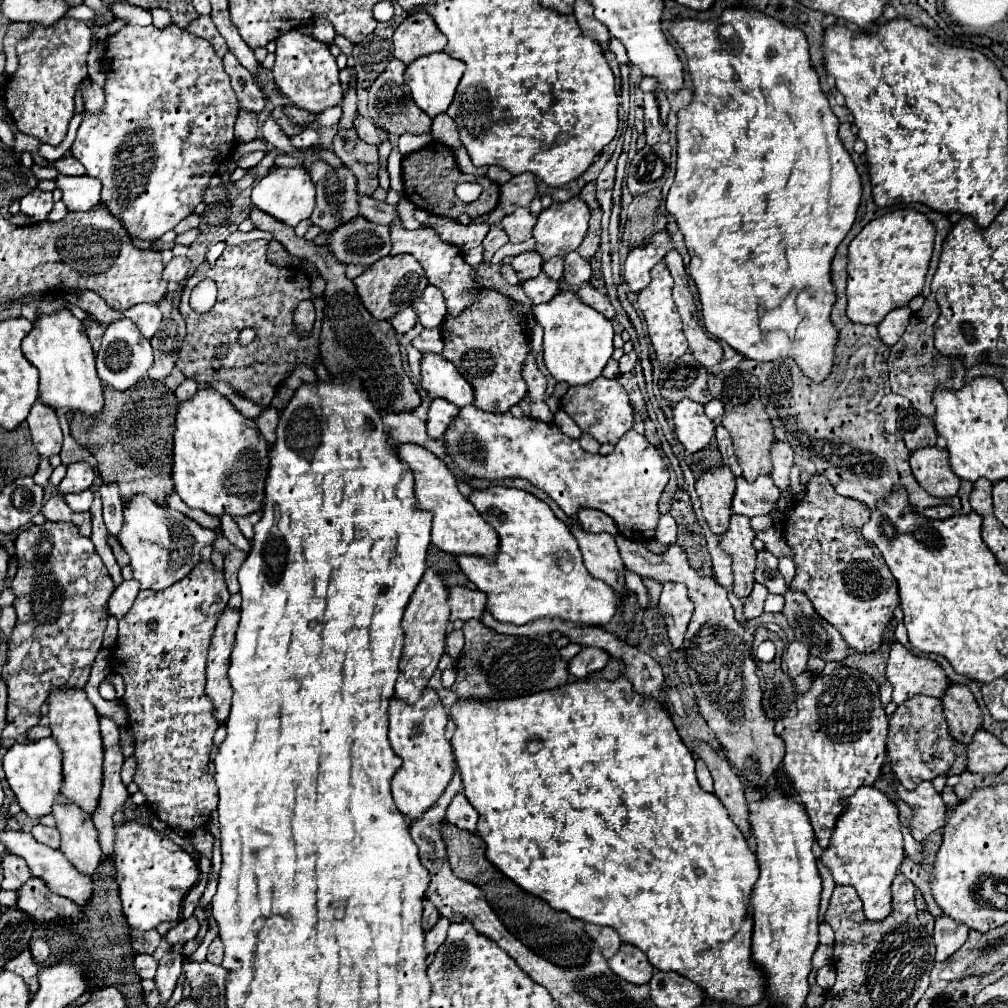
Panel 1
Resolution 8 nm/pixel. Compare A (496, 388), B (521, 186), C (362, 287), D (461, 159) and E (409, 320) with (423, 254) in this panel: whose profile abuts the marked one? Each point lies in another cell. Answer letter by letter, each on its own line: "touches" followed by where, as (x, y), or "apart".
A: touches (465, 307)
B: apart
C: touches (416, 261)
D: apart
E: apart

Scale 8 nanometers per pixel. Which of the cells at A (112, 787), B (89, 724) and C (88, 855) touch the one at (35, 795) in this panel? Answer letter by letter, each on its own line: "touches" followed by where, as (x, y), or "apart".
A: apart
B: touches (61, 761)
C: touches (53, 802)

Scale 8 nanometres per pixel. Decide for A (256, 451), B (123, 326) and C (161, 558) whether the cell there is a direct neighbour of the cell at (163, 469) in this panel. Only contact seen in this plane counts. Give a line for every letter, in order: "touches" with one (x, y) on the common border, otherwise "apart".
A: touches (173, 447)
B: touches (125, 389)
C: touches (149, 498)

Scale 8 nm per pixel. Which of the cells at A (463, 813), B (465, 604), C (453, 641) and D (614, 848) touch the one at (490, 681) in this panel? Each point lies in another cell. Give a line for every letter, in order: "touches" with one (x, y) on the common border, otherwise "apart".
A: apart
B: touches (472, 619)
C: touches (463, 643)
D: touches (514, 697)

